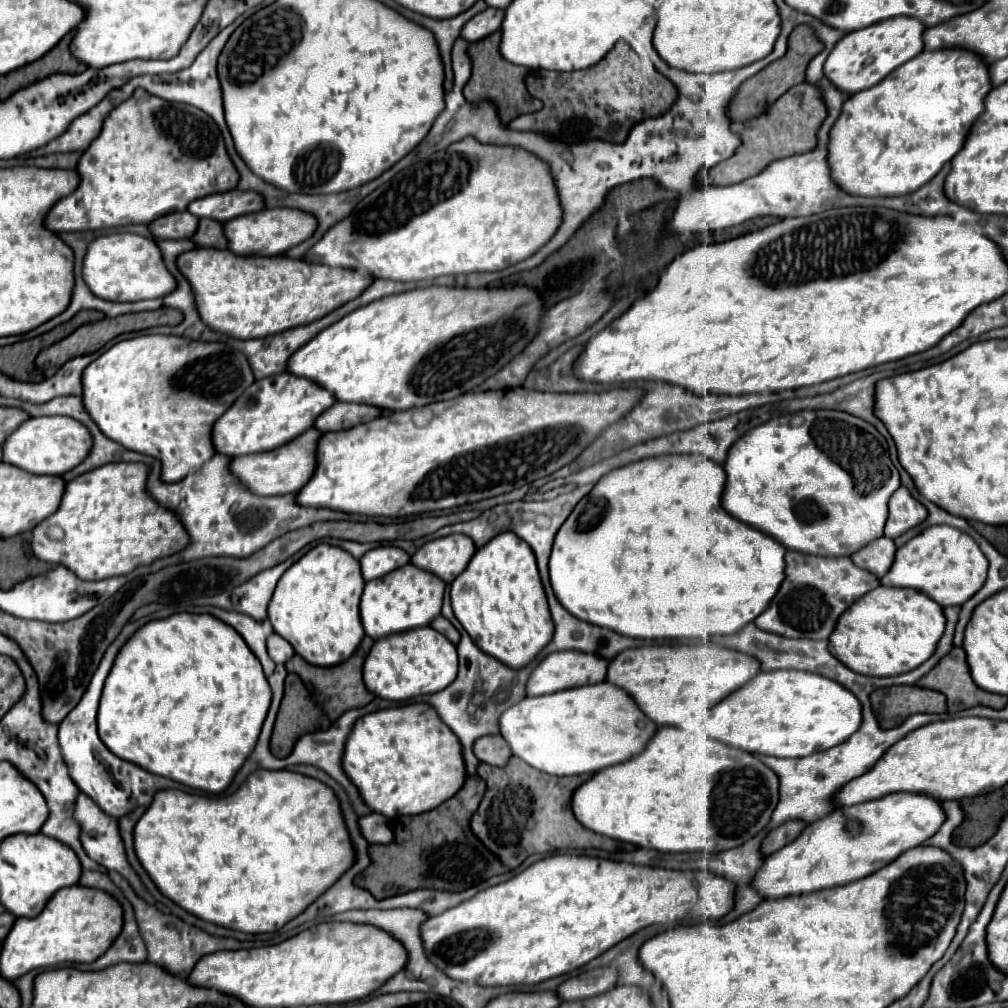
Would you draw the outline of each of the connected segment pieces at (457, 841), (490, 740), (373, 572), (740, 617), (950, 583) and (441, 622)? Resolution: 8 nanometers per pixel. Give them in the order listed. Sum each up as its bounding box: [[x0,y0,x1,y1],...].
[[356,775,508,899],[474,735,512,767],[360,545,410,581],[550,455,784,639],[880,525,988,607],[430,615,460,645]]

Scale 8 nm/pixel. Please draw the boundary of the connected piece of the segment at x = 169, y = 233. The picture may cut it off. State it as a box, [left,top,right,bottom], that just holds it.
[148,211,198,239]

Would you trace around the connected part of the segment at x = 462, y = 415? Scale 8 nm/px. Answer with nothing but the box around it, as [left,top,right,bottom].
[296,387,640,517]

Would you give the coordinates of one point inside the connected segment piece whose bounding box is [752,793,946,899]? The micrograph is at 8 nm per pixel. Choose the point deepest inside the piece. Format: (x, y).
(852, 842)

